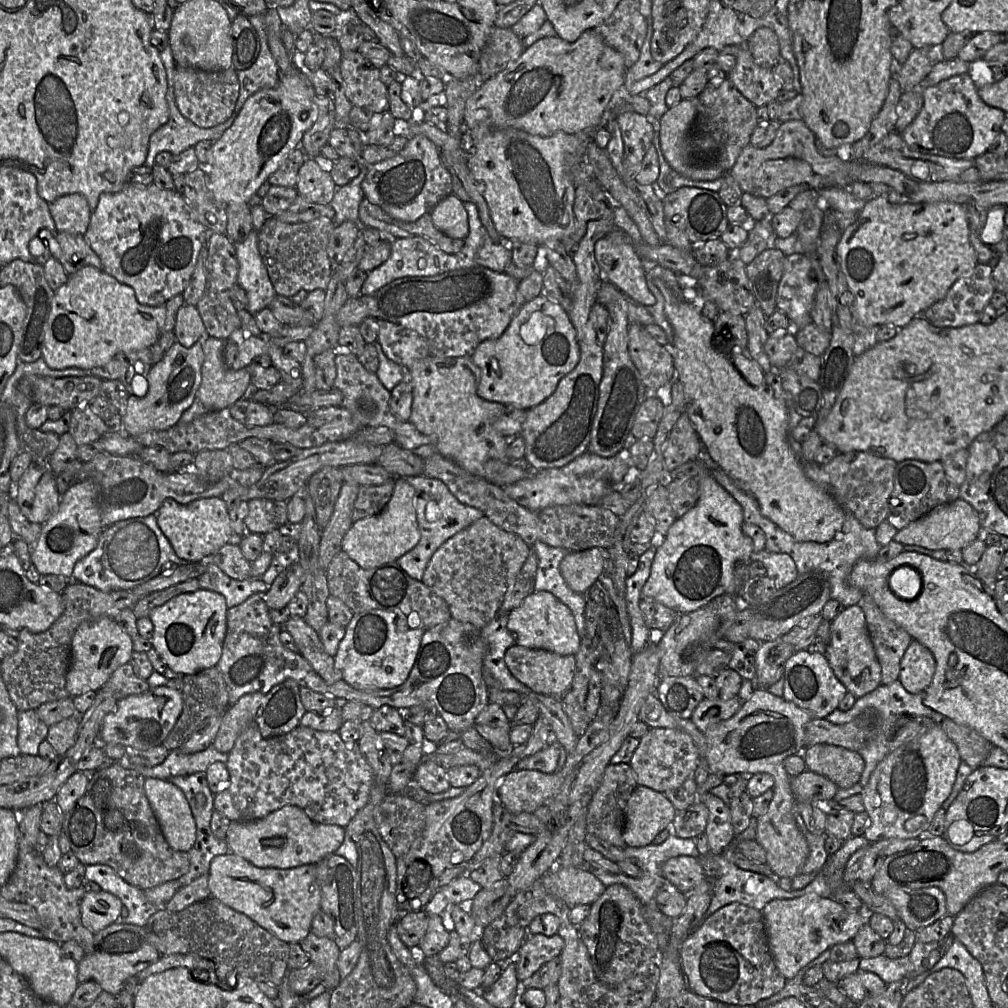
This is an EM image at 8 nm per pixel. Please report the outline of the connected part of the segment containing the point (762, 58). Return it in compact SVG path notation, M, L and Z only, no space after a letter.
M760 27L746 42L754 61L765 68L774 69L782 60L777 34L768 27Z

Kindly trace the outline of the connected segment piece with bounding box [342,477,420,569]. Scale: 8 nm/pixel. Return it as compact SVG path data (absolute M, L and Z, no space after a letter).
M395 478L393 495L377 515L352 523L342 539L342 551L363 569L372 569L398 558L413 549L420 540L416 509L415 489L403 478Z

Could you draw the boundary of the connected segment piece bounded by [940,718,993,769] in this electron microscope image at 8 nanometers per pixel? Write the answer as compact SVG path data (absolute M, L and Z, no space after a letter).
M950 718L940 723L948 738L956 745L961 761L973 769L983 765L993 745L974 729L958 724Z

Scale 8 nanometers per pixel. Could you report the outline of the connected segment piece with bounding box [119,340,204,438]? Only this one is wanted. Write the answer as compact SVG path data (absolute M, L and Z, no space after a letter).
M175 341L161 361L154 364L148 375L148 391L145 396L129 394L125 408L120 411L122 432L136 437L150 430L166 430L176 425L181 415L194 399L201 383L201 367L204 359L202 341L197 341L189 348Z

